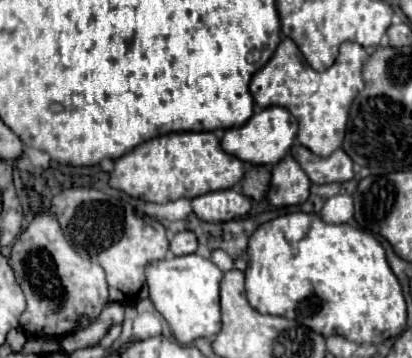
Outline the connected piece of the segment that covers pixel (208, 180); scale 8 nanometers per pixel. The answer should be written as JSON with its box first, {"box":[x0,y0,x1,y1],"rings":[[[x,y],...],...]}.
{"box":[109,132,243,204],"rings":[[[173,132],[147,140],[115,160],[109,186],[133,198],[167,204],[179,198],[195,198],[217,188],[231,188],[243,178],[243,162],[223,152],[213,132]]]}

